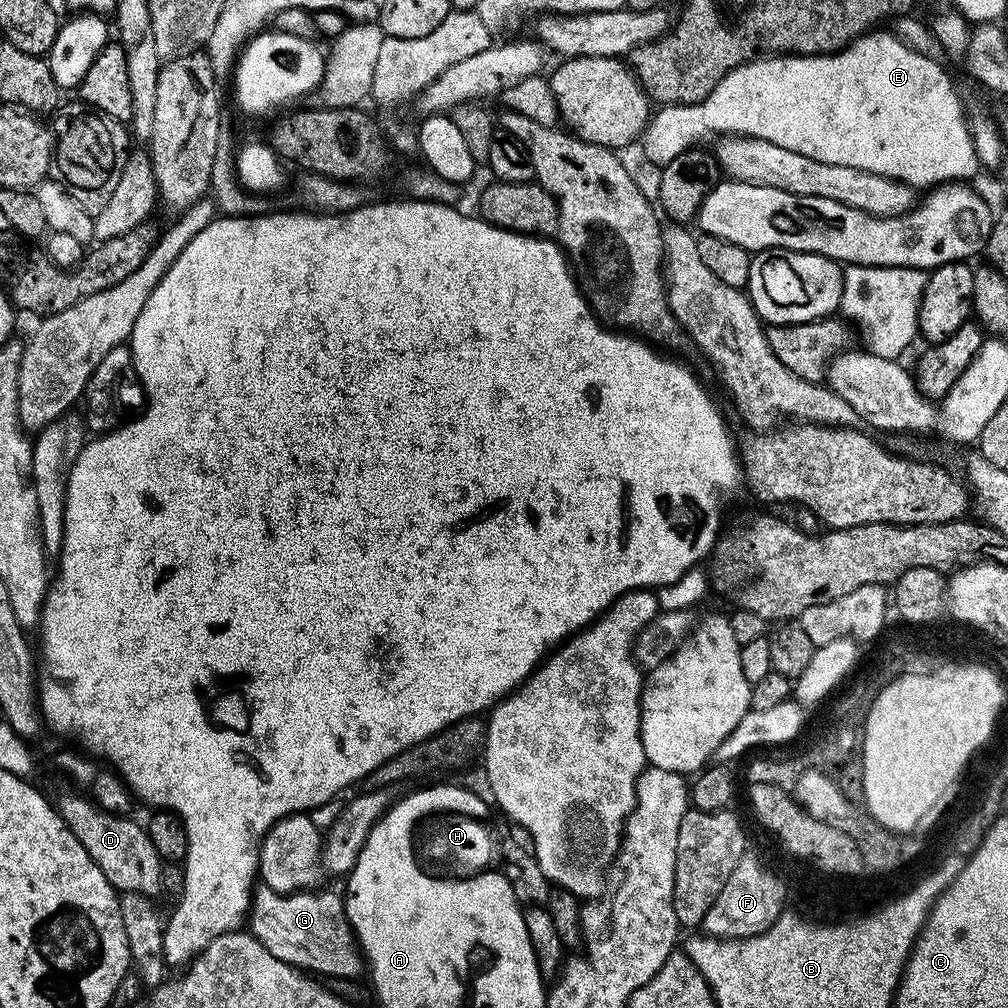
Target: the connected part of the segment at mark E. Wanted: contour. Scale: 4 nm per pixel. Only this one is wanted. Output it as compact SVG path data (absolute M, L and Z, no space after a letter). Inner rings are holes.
M874 30L865 36L860 36L859 39L855 40L854 43L848 45L845 48L841 48L839 52L824 53L822 55L816 56L793 56L791 54L777 54L775 56L759 57L755 60L750 60L748 61L748 63L743 64L742 66L738 66L734 70L730 70L730 74L726 74L726 78L722 78L722 82L718 82L718 86L714 86L712 93L709 94L708 97L705 98L702 102L698 102L697 104L674 104L671 106L661 107L659 109L660 113L658 113L657 116L655 113L655 115L653 115L651 119L649 119L647 128L644 129L642 145L644 144L645 158L648 159L650 163L656 164L655 166L663 166L669 164L670 162L674 162L674 158L678 158L678 154L682 154L684 152L684 149L693 147L693 145L695 145L697 141L699 141L696 140L699 138L699 136L704 136L707 134L707 132L724 132L720 134L727 134L732 138L748 137L753 140L765 140L766 142L774 142L775 144L782 146L786 150L794 150L798 154L806 154L806 158L814 158L818 162L830 162L831 164L837 164L838 166L854 166L858 170L866 170L867 172L873 172L874 174L882 174L886 178L894 178L895 180L900 180L902 183L911 184L920 190L928 190L933 186L939 186L949 182L971 181L973 179L971 176L974 175L976 171L981 171L982 165L980 159L978 158L978 154L974 150L974 142L972 141L970 130L968 129L966 112L964 116L960 98L956 92L956 88L949 74L944 70L942 66L943 63L940 60L934 60L924 54L918 54L918 52L914 51L913 48L907 47L904 44L903 40L901 40L899 37L896 37L893 33L889 32L889 34L884 34L880 31L882 30Z

